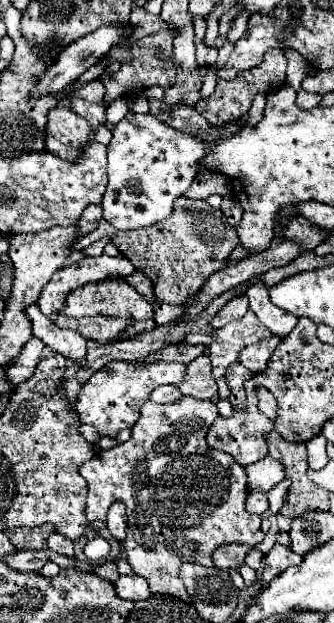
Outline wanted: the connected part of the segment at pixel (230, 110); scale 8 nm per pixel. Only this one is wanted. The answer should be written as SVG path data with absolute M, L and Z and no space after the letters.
M268 50L264 54L264 62L256 68L250 68L250 70L244 70L240 72L234 80L218 80L216 82L216 90L210 98L206 100L200 100L194 108L216 128L232 122L232 120L238 120L242 116L248 114L252 102L254 102L254 96L258 92L264 92L264 94L270 94L278 88L282 88L286 84L286 58L280 50Z

